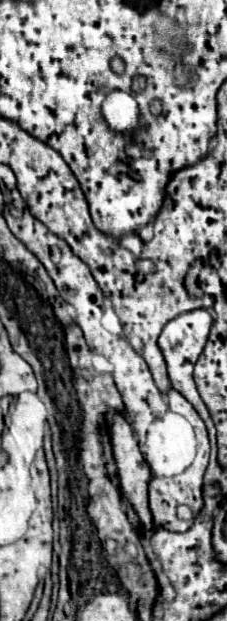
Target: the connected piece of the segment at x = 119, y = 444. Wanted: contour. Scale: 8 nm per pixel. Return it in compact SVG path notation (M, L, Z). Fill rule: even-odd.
M115 415L111 421L111 443L119 471L121 491L129 501L129 505L133 507L133 511L137 513L137 519L141 521L141 529L151 531L155 527L153 515L149 513L151 471L139 451L131 425L121 415Z

